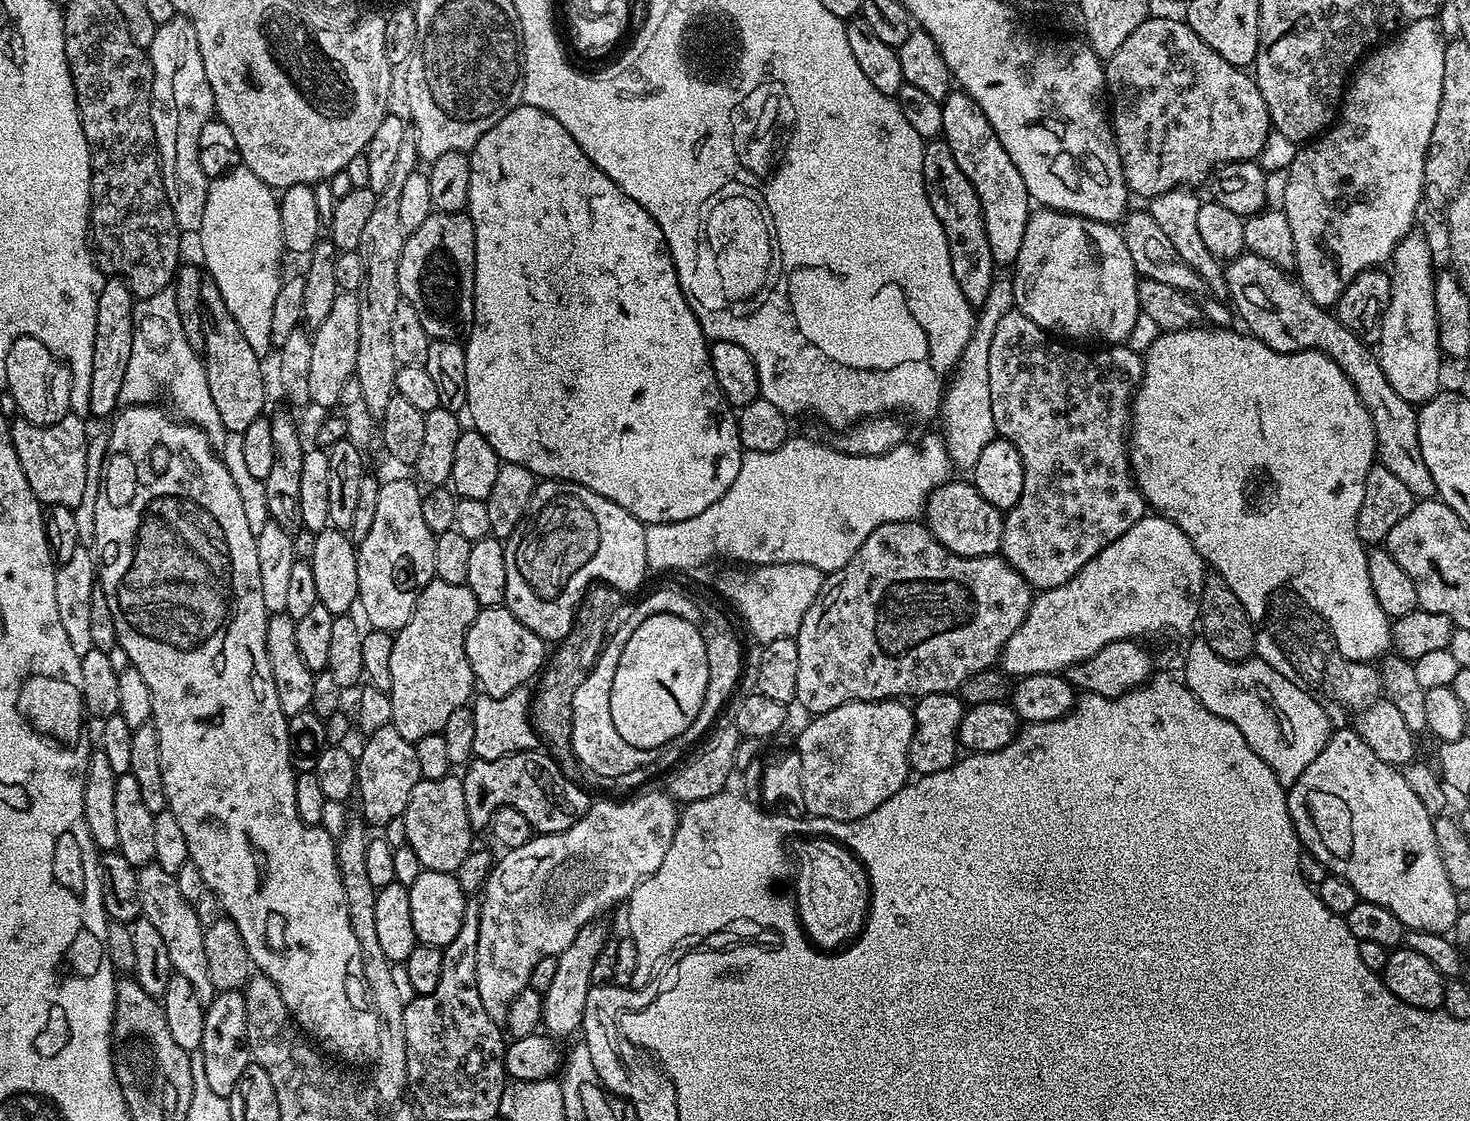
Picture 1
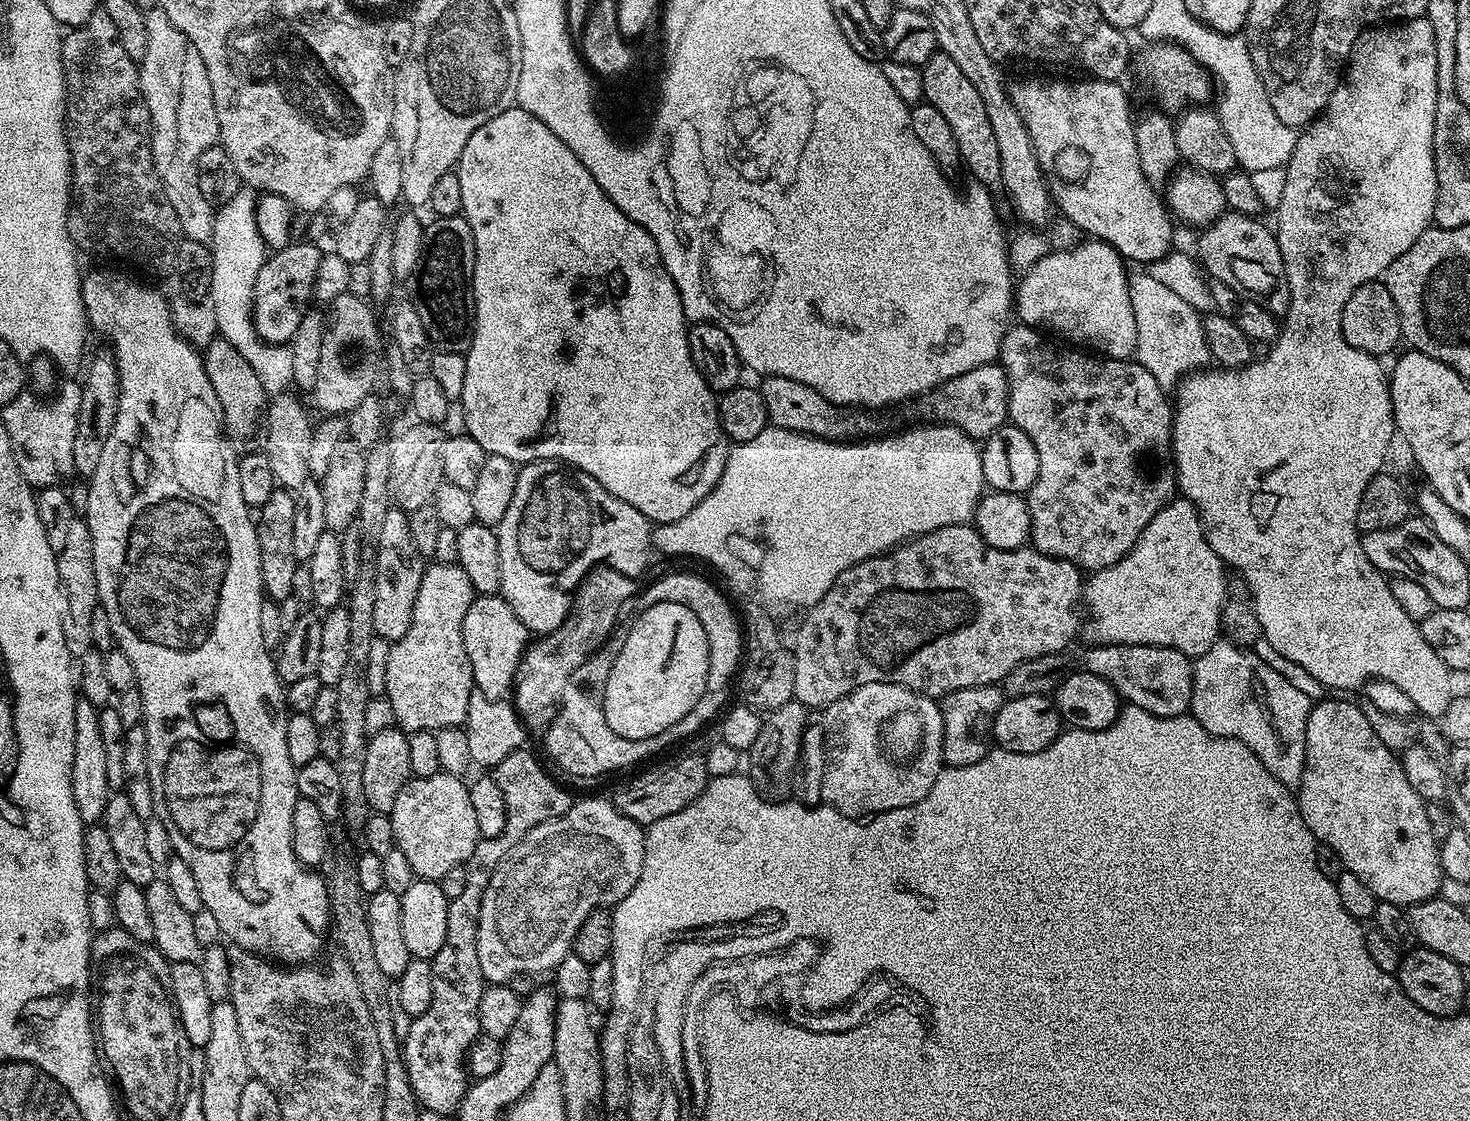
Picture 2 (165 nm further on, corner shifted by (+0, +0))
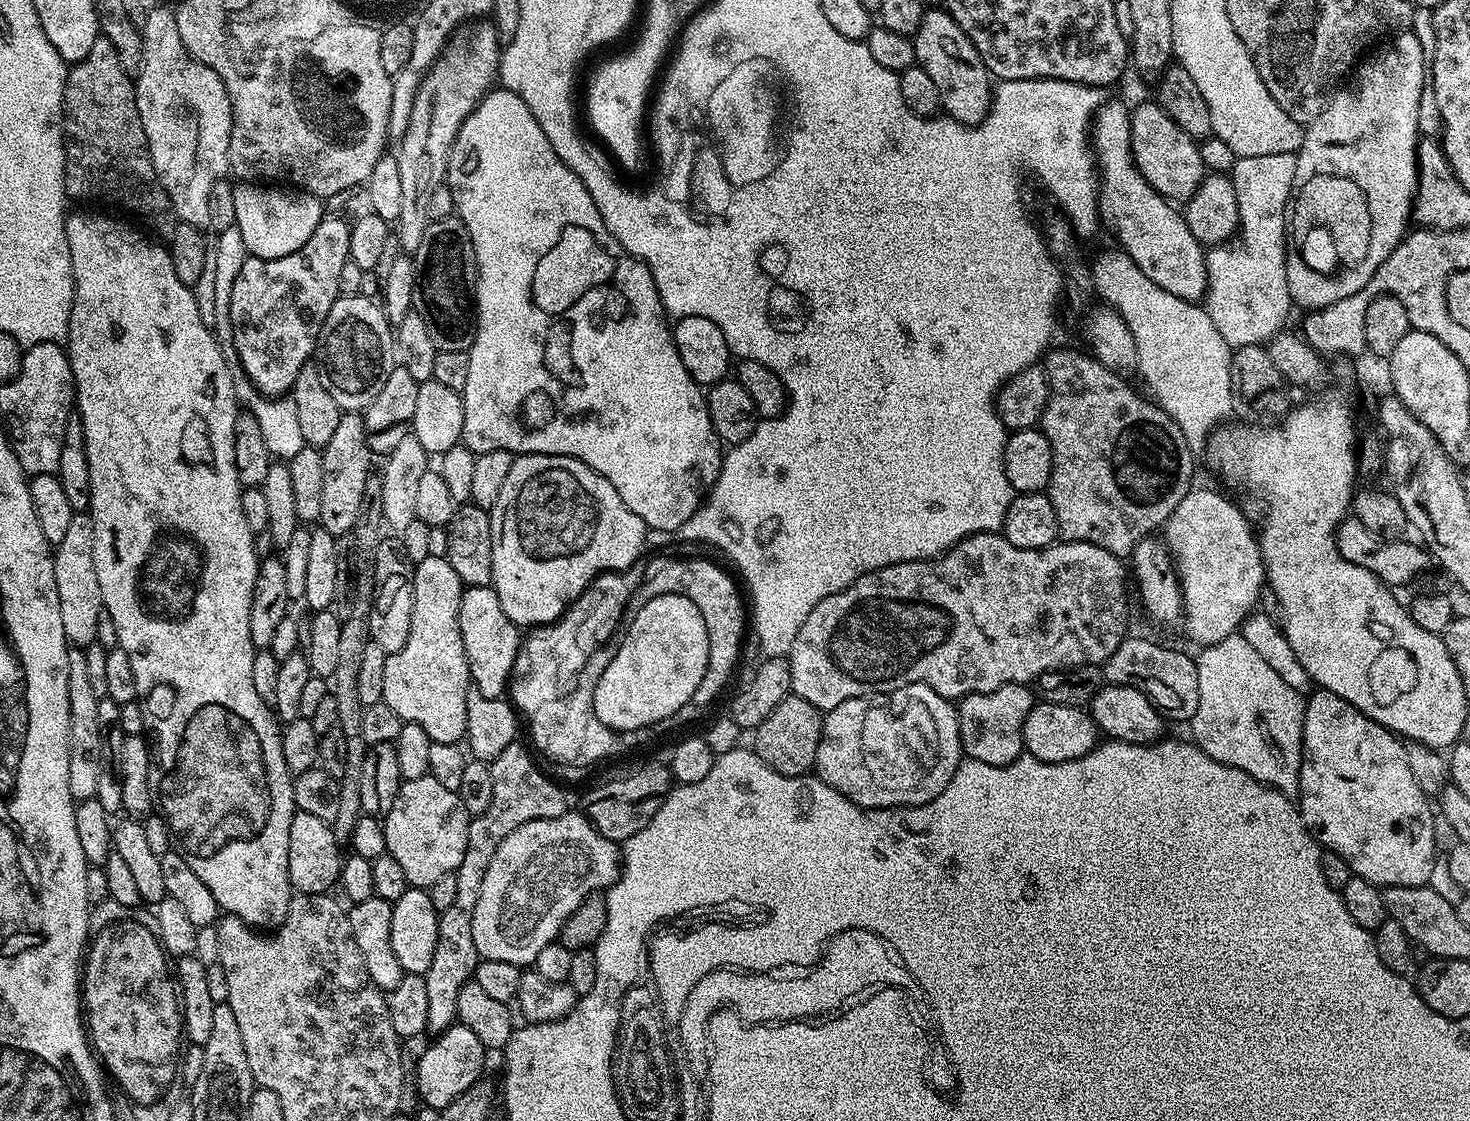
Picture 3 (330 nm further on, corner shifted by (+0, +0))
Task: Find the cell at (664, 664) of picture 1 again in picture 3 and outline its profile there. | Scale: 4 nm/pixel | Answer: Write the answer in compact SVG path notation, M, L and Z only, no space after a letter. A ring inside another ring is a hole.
M662 594L661 597L653 598L650 602L646 602L646 606L642 606L638 610L638 614L634 619L627 621L626 628L628 630L623 633L624 641L618 648L618 652L614 658L610 658L610 666L606 667L602 676L598 680L597 688L594 690L594 712L598 714L598 718L608 728L615 731L638 730L639 727L650 726L662 722L663 719L670 718L675 711L689 707L693 703L692 695L697 689L698 684L702 680L702 676L707 670L707 659L710 653L710 643L707 637L706 624L702 622L702 613L698 610L698 606L694 606L688 598L684 598L677 594Z

